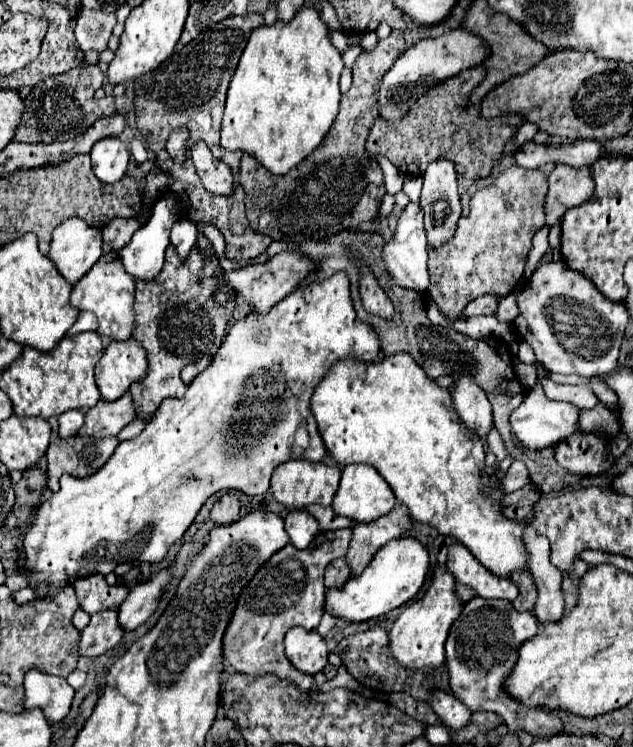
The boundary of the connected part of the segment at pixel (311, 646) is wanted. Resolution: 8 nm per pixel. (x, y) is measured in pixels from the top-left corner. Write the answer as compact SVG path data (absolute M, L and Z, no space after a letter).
M292 627L284 639L286 657L294 667L304 673L318 673L328 661L328 649L322 635L306 631L304 627Z

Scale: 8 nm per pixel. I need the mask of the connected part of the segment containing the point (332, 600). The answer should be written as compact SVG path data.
M400 537L396 541L382 545L358 579L346 581L342 589L332 589L326 595L326 609L334 611L336 617L348 621L366 621L384 615L418 595L426 581L428 569L430 569L428 549L416 537Z

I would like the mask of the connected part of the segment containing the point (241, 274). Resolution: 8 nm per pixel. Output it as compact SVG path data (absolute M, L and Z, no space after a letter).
M286 251L286 253L280 253L280 255L274 255L272 259L268 259L266 263L262 265L246 265L246 267L238 267L238 269L232 269L226 273L226 279L230 281L230 285L236 289L236 293L240 293L246 303L252 305L252 311L258 311L258 313L266 313L270 311L278 301L282 301L292 289L298 287L298 283L302 283L302 279L310 273L318 269L308 257L300 255L300 253L292 253L292 251Z

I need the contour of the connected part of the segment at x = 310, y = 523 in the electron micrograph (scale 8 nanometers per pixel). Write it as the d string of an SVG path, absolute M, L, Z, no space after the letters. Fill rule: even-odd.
M304 509L290 511L284 521L286 521L286 533L290 537L290 543L296 549L306 549L306 545L310 545L314 535L320 531L318 521Z

